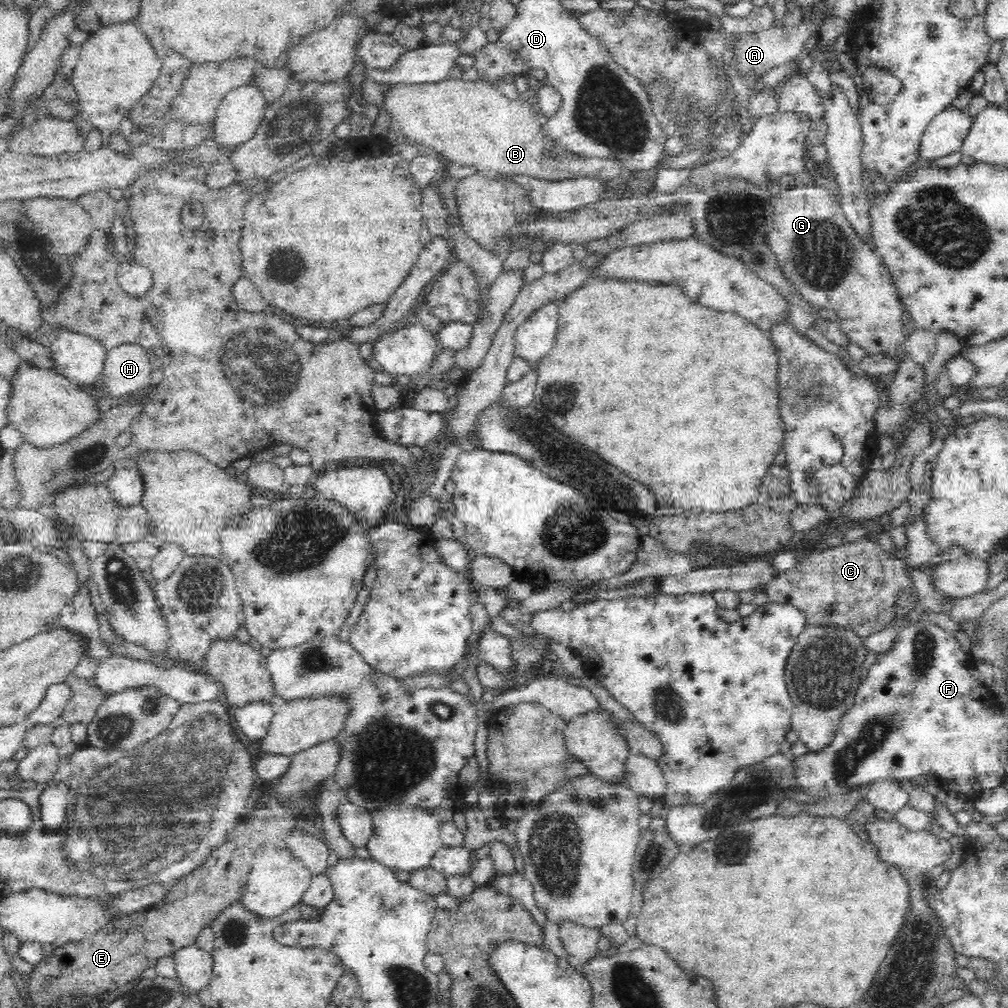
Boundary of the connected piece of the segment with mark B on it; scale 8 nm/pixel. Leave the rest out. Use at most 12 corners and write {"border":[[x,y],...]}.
{"border":[[488,81],[394,84],[410,140],[479,172],[544,181],[624,171],[556,143],[533,99]]}

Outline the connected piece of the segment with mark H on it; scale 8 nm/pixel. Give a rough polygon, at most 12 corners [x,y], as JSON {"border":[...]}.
{"border":[[137,344],[108,351],[111,397],[152,385],[151,356]]}

